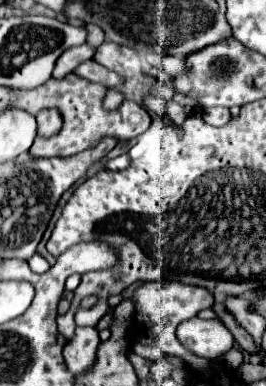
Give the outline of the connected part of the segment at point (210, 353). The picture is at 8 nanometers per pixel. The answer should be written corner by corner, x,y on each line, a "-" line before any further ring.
192,317
178,327
176,335
188,351
210,361
222,357
234,345
232,333
224,327
220,319
204,321
200,317

